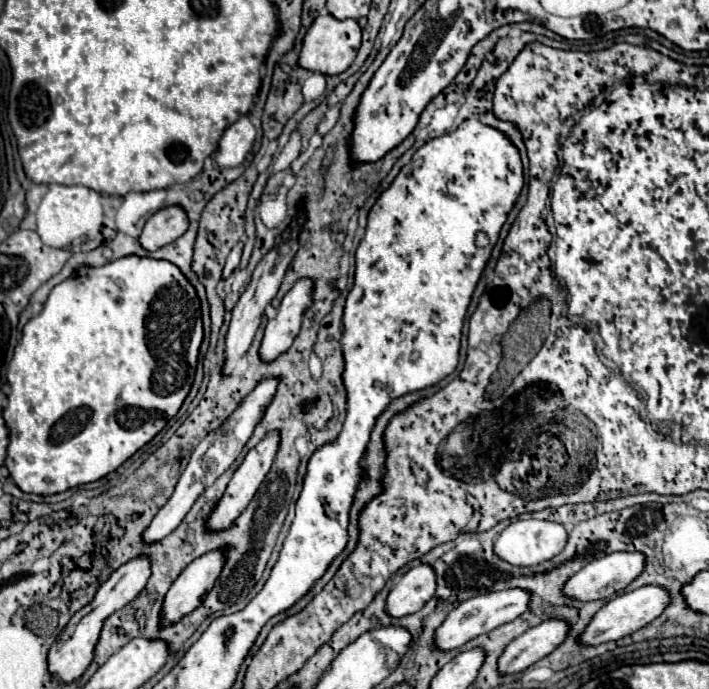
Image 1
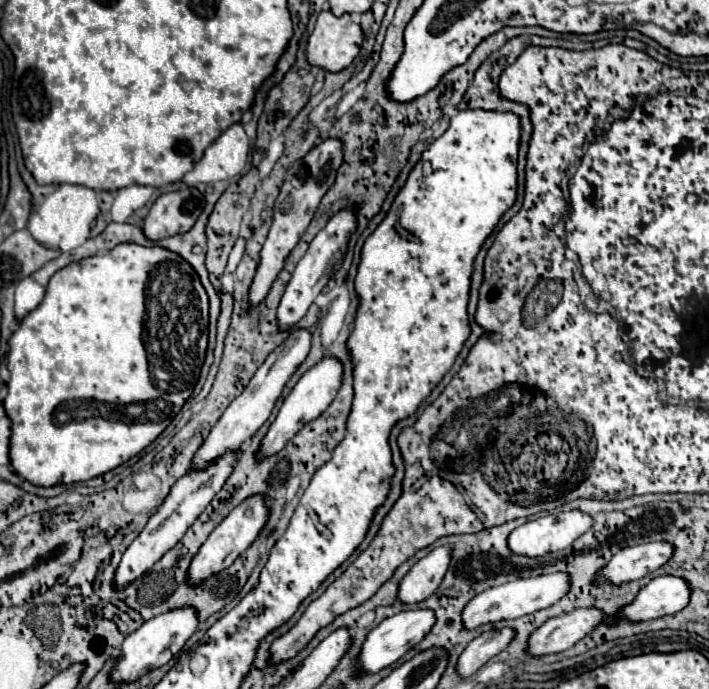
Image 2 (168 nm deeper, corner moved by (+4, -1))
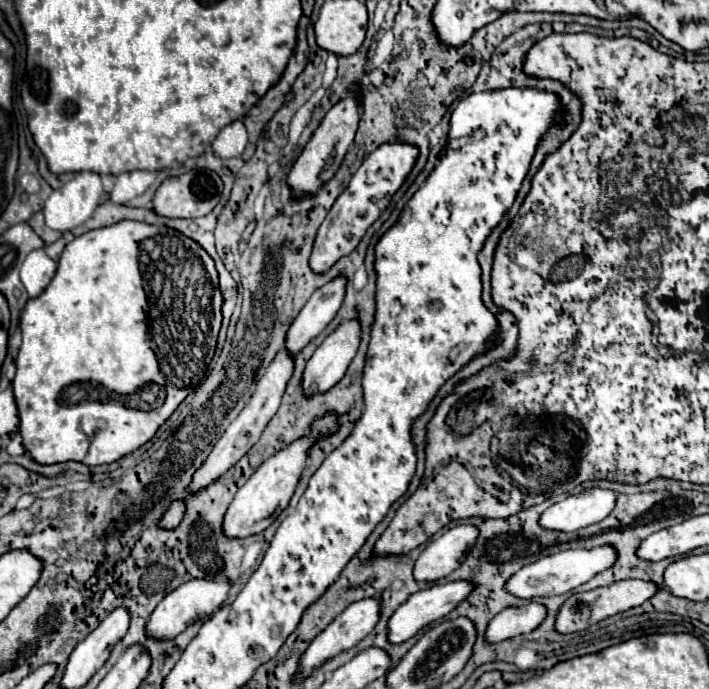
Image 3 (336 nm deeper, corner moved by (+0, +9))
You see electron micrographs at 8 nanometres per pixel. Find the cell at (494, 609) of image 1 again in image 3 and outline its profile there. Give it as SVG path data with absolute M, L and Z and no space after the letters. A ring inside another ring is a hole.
M609 545L595 547L595 549L561 551L557 555L549 555L549 557L543 557L543 559L539 559L535 563L529 563L529 565L521 567L513 577L509 577L509 581L505 581L505 591L513 593L519 599L563 595L563 593L569 593L569 591L577 589L579 585L587 583L599 571L609 569L615 563L615 559L617 559L615 549L609 547Z

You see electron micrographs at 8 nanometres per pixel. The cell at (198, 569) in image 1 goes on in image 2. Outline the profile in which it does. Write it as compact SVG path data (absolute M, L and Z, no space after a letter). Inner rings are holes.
M251 495L247 497L243 503L239 503L209 535L209 539L201 545L199 553L193 557L191 569L189 569L189 583L197 585L201 583L201 579L207 579L209 575L229 567L261 533L261 529L265 527L269 519L269 505L267 499L263 495Z

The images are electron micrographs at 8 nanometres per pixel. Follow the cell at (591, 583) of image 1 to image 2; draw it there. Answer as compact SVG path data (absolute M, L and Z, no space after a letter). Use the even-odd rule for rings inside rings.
M653 541L645 545L635 545L613 555L607 567L601 569L601 579L609 579L615 585L641 579L661 565L665 565L675 553L673 543Z

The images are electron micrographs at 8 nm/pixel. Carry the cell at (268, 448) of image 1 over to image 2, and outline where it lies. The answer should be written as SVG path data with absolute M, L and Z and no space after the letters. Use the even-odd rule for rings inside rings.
M323 357L317 365L313 365L307 373L303 373L303 377L297 381L297 385L293 387L293 391L287 395L287 399L283 401L279 413L277 413L277 419L273 421L269 433L265 435L263 439L263 445L261 445L261 451L257 453L259 457L265 457L265 455L273 455L277 451L281 451L281 447L285 447L285 443L309 421L313 421L317 415L321 415L329 403L335 399L339 387L341 387L341 379L343 379L343 365L337 357Z

